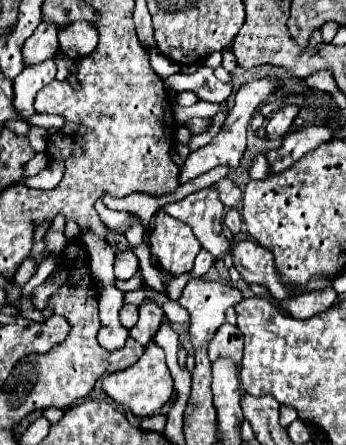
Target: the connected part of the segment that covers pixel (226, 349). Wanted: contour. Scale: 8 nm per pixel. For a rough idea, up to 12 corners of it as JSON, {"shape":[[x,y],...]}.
{"shape":[[224,323],[208,345],[208,359],[242,359],[244,339]]}

